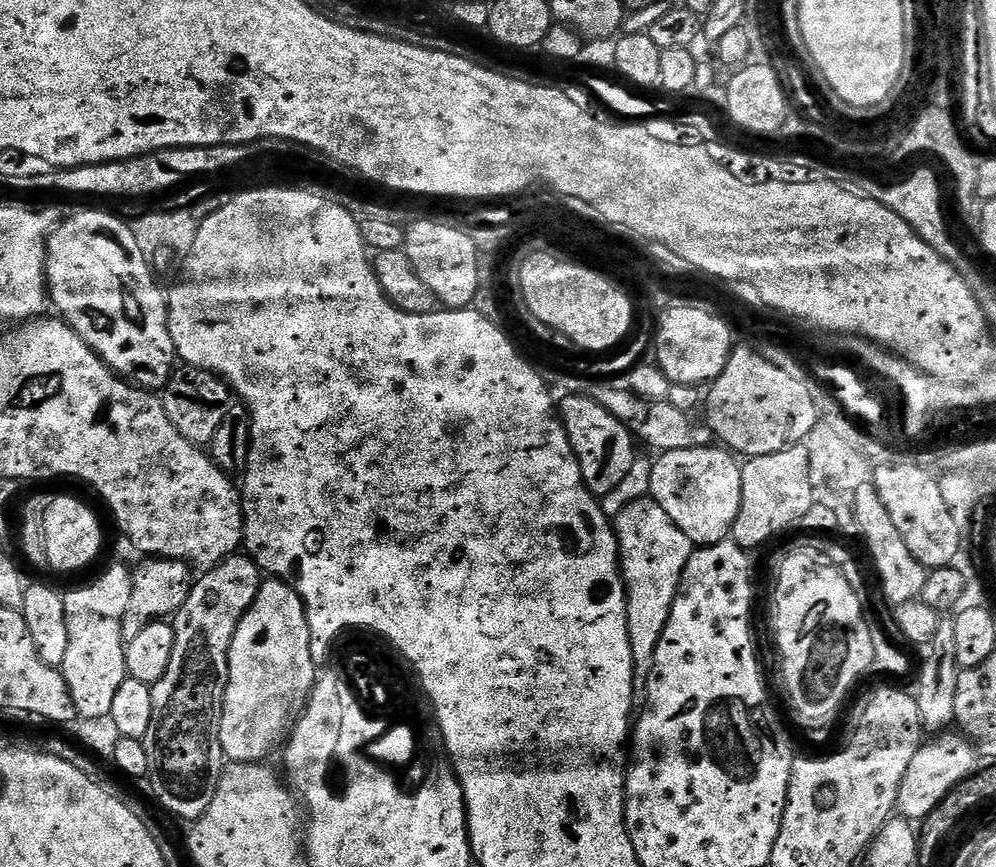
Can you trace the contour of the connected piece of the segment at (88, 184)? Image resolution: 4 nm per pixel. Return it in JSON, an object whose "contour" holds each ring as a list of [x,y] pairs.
{"contour":[[[157,155],[136,156],[134,159],[115,160],[110,163],[89,164],[78,168],[65,168],[44,170],[42,174],[17,175],[13,182],[20,190],[50,190],[57,192],[61,186],[74,188],[74,190],[98,190],[98,192],[114,192],[114,194],[142,194],[163,188],[171,191],[173,187],[181,184],[183,177],[162,165]]]}

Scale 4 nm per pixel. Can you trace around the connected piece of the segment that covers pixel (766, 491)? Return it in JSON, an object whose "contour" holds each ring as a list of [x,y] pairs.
{"contour":[[[804,446],[784,448],[778,454],[751,457],[741,467],[742,502],[732,527],[731,539],[739,548],[760,548],[779,532],[799,525],[814,503],[811,489],[809,449]]]}

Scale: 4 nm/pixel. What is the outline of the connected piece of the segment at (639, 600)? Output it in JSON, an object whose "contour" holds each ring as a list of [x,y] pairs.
{"contour":[[[650,496],[630,503],[614,518],[619,542],[620,568],[627,590],[627,624],[631,649],[634,652],[634,694],[642,702],[648,689],[648,676],[654,666],[654,654],[670,610],[680,590],[681,576],[693,556],[696,545],[674,525],[666,510]]]}

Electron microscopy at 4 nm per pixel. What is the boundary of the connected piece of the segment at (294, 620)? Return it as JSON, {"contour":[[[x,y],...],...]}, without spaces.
{"contour":[[[268,578],[261,583],[258,594],[246,610],[242,622],[232,639],[228,655],[228,685],[224,699],[222,718],[222,750],[225,757],[234,764],[255,764],[265,759],[264,755],[275,744],[283,745],[286,737],[296,727],[308,700],[316,687],[318,666],[312,657],[312,635],[308,625],[308,609],[296,589],[287,580]]]}

